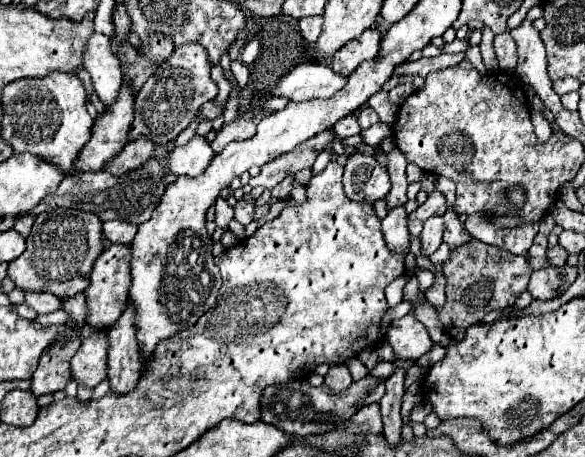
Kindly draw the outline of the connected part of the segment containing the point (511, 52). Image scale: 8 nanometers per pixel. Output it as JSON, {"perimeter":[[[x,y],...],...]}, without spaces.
{"perimeter":[[[508,32],[498,34],[494,38],[494,48],[496,48],[496,58],[498,58],[500,68],[514,72],[516,62],[518,62],[518,52],[516,52],[516,44],[514,44],[512,36]]]}

